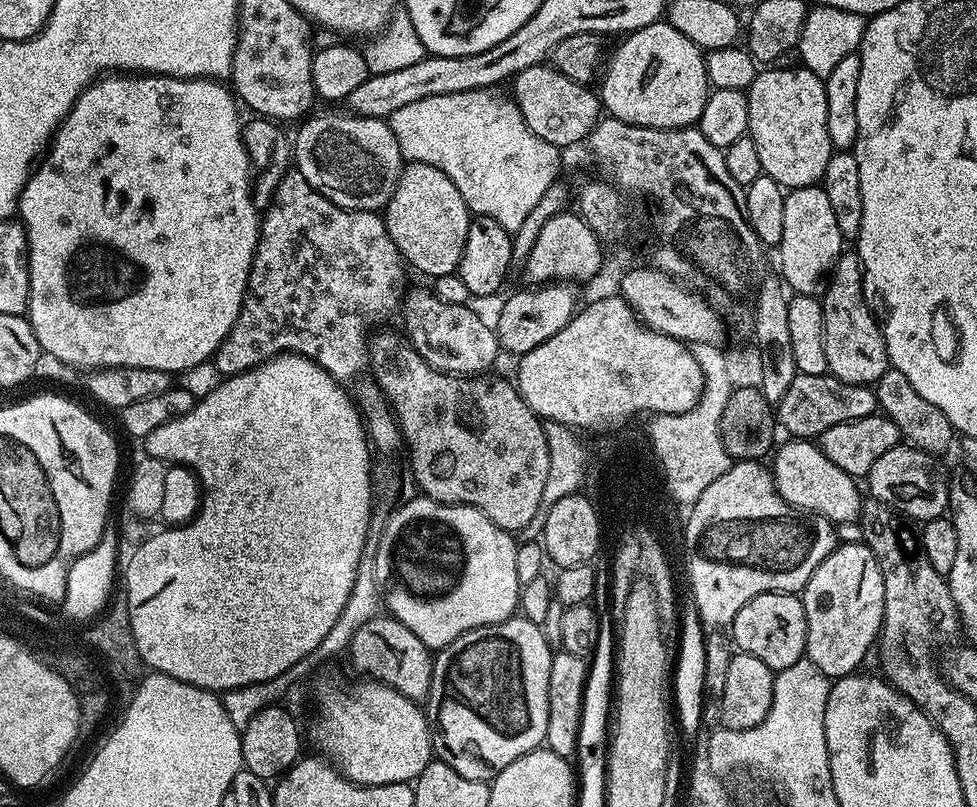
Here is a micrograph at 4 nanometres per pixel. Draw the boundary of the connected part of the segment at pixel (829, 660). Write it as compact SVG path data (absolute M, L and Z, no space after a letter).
M863 542L857 544L837 543L829 556L822 558L822 562L818 566L818 570L814 570L814 574L810 574L810 578L806 582L802 593L804 601L804 613L806 614L806 656L807 659L814 662L814 666L818 666L818 670L822 670L822 674L826 674L829 678L839 678L841 676L850 676L857 671L856 668L868 656L868 651L873 651L874 645L877 643L880 627L884 624L884 583L882 582L882 570L878 566L878 562L874 558L874 554Z

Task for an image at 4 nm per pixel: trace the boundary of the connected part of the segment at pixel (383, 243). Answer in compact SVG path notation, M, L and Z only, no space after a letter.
M288 171L277 186L276 195L273 196L271 204L268 205L260 221L260 241L256 247L256 257L248 279L248 293L244 296L238 322L234 324L220 349L216 351L214 365L216 364L217 370L221 372L219 375L224 378L237 376L284 352L297 352L299 356L310 358L315 364L322 366L322 370L326 370L335 380L341 382L349 382L348 380L354 379L355 376L362 375L364 368L366 372L370 364L370 331L368 332L368 328L375 329L377 327L375 324L379 320L394 315L399 308L401 311L402 301L406 296L406 287L404 288L403 284L404 268L406 269L404 256L394 244L394 238L388 233L384 225L384 217L380 212L354 212L351 208L338 206L330 202L330 198L318 194L318 190L314 190L314 186L310 186L310 182L306 182L306 178L302 178L300 172Z

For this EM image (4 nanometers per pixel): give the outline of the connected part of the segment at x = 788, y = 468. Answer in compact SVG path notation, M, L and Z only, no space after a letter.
M788 438L785 441L784 445L781 443L775 449L774 455L771 457L771 460L773 460L772 464L770 463L770 471L772 473L772 480L776 484L776 492L790 506L800 508L804 512L817 512L819 516L824 516L832 521L833 525L855 525L860 518L860 506L862 503L860 488L856 485L859 483L850 474L846 474L846 470L842 470L842 466L834 466L834 462L830 462L830 458L826 458L823 450L813 443L812 440Z

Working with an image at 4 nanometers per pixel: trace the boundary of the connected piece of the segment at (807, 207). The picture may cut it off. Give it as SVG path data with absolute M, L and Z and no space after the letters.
M823 187L791 189L785 195L784 201L786 211L782 225L782 242L778 245L781 272L779 275L793 293L810 296L817 291L816 287L821 287L840 253L845 251L846 241L838 230L834 209L830 207L830 198L826 198Z

